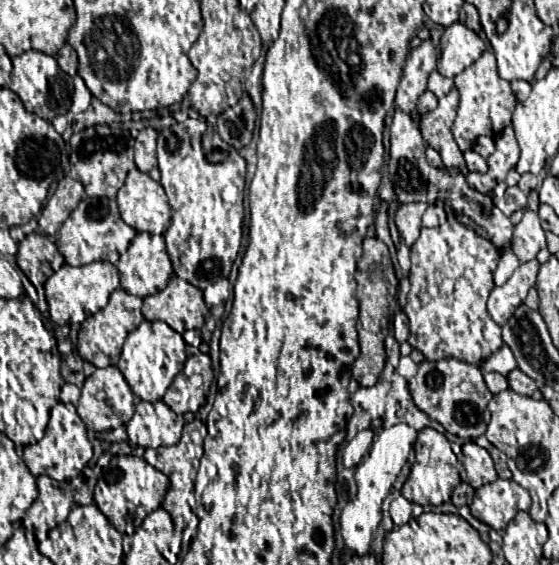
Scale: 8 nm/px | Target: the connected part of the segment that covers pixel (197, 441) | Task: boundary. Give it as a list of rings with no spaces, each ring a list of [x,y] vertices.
[[[184,429],[180,441],[171,447],[161,446],[157,449],[147,448],[144,459],[161,472],[167,473],[170,486],[162,503],[162,507],[171,515],[175,529],[185,529],[185,527],[196,529],[199,518],[192,511],[188,502],[194,502],[194,480],[195,474],[203,456],[203,438],[198,431],[190,432]]]

